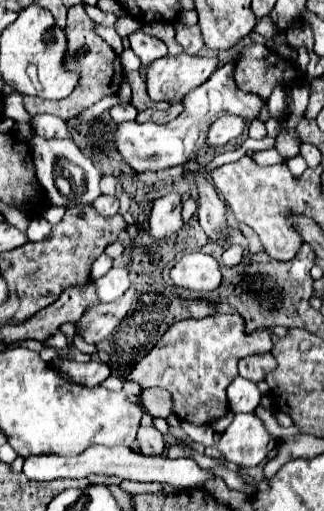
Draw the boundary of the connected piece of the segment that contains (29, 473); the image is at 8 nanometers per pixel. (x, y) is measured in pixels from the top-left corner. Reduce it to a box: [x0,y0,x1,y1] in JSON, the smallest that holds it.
[24,447,210,489]

